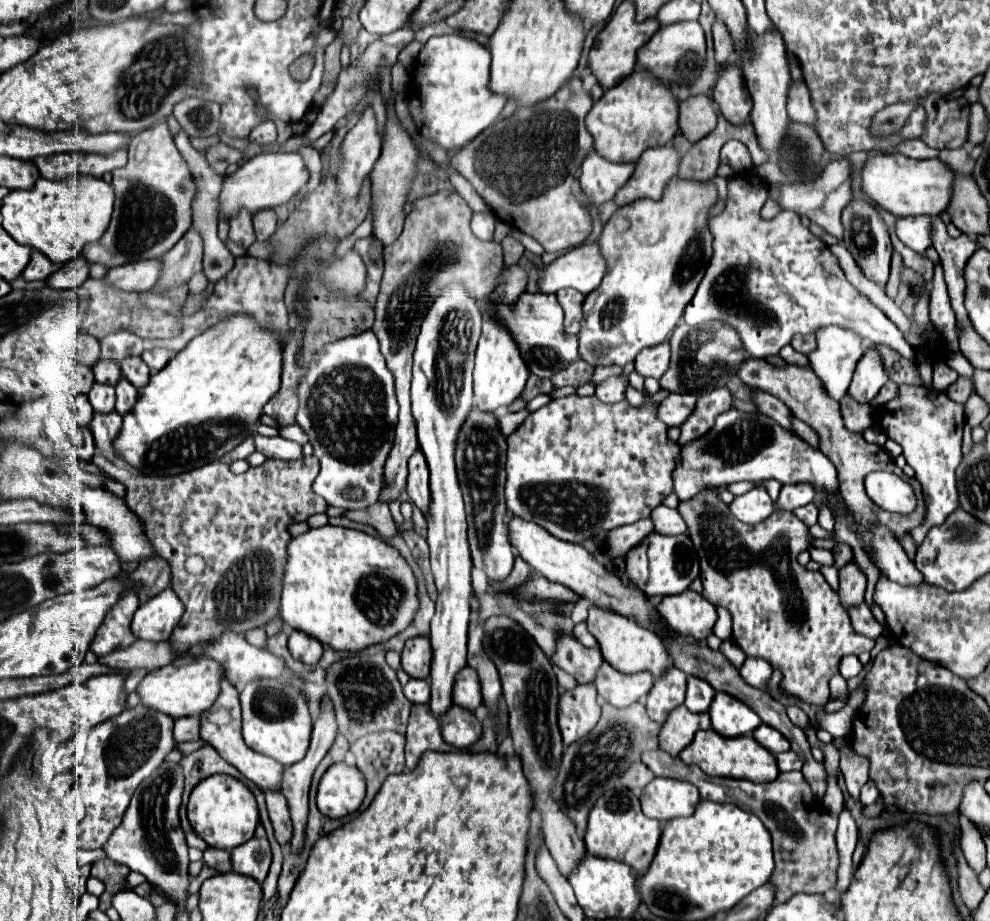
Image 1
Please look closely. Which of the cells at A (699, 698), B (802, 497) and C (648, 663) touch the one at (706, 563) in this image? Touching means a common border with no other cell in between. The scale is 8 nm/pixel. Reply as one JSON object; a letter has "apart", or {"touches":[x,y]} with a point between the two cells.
{"A":"apart","B":{"touches":[783,510]},"C":"apart"}

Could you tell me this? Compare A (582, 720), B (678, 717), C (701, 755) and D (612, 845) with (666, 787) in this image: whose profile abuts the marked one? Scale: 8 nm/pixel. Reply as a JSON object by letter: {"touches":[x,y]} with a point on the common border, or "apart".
{"A":"apart","B":"apart","C":"apart","D":{"touches":[647,815]}}

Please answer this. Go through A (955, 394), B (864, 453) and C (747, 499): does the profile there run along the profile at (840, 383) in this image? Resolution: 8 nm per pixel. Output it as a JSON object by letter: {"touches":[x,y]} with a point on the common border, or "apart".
{"A":"apart","B":{"touches":[822,384]},"C":"apart"}

